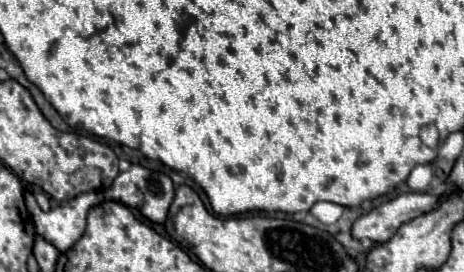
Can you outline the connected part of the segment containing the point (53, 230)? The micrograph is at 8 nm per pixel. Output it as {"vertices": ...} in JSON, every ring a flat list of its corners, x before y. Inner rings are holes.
{"vertices":[[25,190,24,199,32,221,36,225,36,233,48,239,62,253,68,251,78,241,78,237,82,237,86,229,88,209,104,201,102,193,90,191,50,209,50,213,44,213,30,191]]}

